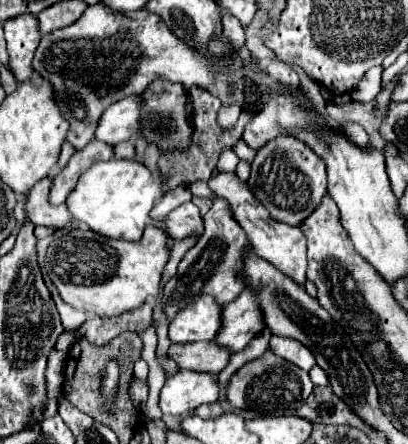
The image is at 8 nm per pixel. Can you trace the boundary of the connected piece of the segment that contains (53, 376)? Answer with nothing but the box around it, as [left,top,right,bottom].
[41,349,65,421]

